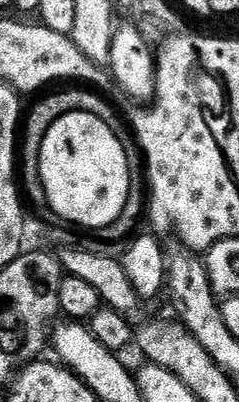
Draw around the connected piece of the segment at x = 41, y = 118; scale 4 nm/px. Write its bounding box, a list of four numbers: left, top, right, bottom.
[18,86,146,240]

